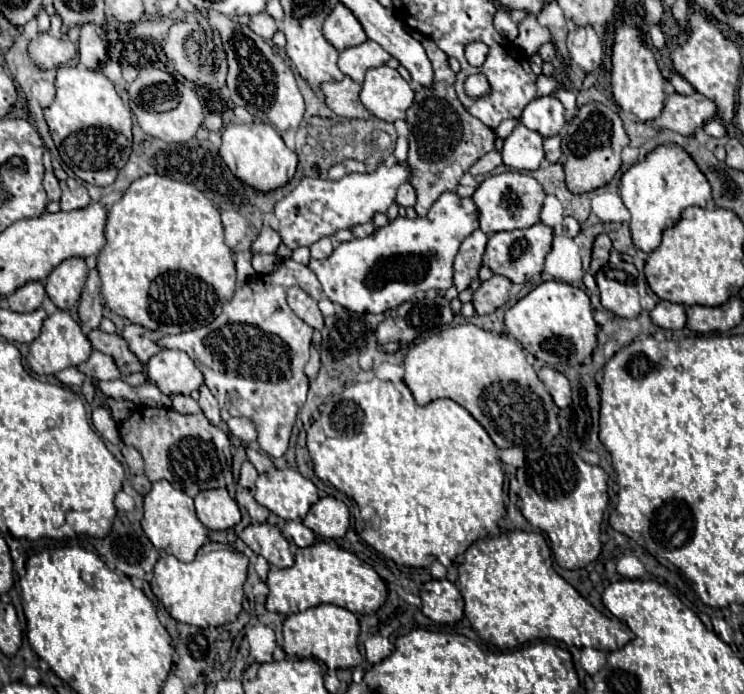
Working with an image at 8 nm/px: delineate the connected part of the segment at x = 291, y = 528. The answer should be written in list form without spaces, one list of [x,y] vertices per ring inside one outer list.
[[[286,521],[284,529],[282,529],[284,537],[294,543],[296,547],[308,547],[314,543],[316,535],[302,523],[302,521]]]

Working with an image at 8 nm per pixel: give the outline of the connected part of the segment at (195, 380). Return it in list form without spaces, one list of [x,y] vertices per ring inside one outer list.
[[[162,349],[148,361],[148,379],[166,395],[190,393],[204,383],[204,375],[196,361],[184,351]]]

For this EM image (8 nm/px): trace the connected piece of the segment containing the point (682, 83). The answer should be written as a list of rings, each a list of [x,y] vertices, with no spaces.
[[[676,72],[673,73],[670,82],[674,86],[675,91],[681,95],[689,96],[695,93],[695,90],[690,83]]]

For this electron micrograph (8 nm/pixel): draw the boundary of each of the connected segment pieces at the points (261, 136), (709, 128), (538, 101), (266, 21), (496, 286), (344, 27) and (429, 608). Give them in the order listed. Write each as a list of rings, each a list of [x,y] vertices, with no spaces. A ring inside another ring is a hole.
[[[232,123],[222,129],[220,157],[230,171],[258,191],[270,191],[286,185],[296,171],[296,153],[288,149],[280,133],[270,123]]]
[[[713,119],[705,123],[703,130],[707,135],[715,138],[722,137],[726,133],[726,128],[719,119]]]
[[[554,95],[536,97],[532,99],[532,103],[528,103],[528,107],[524,107],[522,123],[528,129],[538,131],[542,137],[552,137],[566,125],[564,107]]]
[[[258,13],[258,15],[252,15],[250,19],[250,27],[252,31],[256,31],[260,37],[264,37],[266,41],[270,41],[274,37],[274,33],[280,29],[278,23],[268,15],[268,13]]]
[[[494,275],[492,279],[484,281],[472,299],[476,313],[488,315],[488,313],[494,313],[498,307],[502,307],[508,301],[510,285],[512,285],[512,281],[504,275]]]
[[[338,3],[330,17],[324,21],[324,37],[338,51],[360,45],[368,39],[360,21],[352,15],[352,11],[348,11],[348,7],[344,7],[344,3]]]
[[[430,579],[420,597],[422,613],[436,623],[456,623],[464,615],[464,599],[448,579]]]

